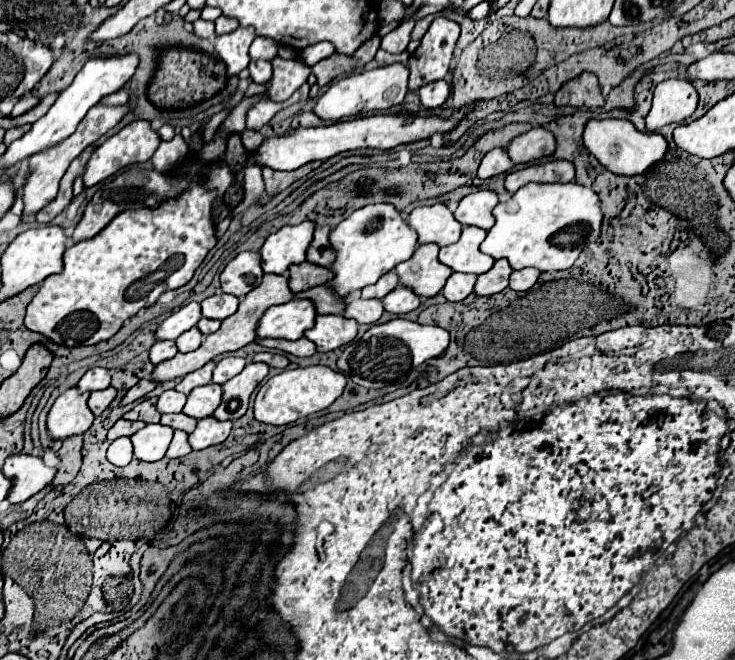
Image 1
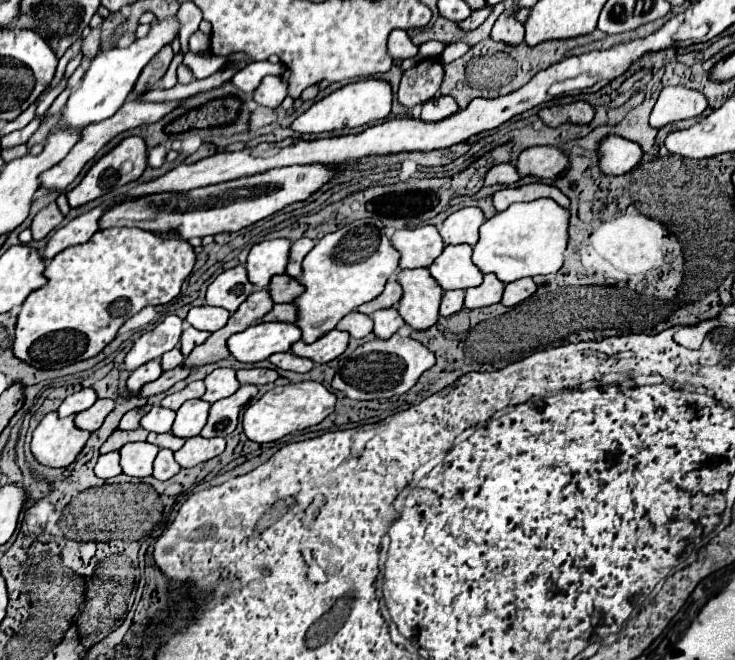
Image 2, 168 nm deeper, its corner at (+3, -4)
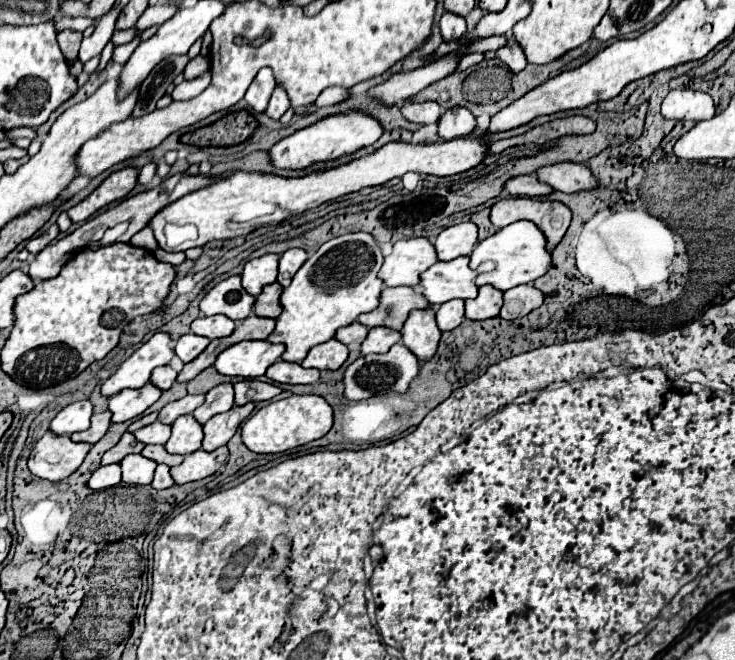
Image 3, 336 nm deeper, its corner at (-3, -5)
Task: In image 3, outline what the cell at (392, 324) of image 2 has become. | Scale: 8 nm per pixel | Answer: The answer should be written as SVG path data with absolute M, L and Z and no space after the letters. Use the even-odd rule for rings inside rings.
M371 328L369 336L361 344L361 354L387 352L397 342L401 342L401 332L391 332L391 328Z

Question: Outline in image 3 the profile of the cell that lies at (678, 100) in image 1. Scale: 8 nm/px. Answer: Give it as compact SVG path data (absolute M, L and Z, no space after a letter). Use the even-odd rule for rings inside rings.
M671 90L661 104L661 114L667 120L701 122L711 120L715 116L715 104L713 98L701 90Z

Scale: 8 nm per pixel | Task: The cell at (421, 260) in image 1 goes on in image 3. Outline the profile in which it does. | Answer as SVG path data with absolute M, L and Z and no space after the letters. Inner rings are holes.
M429 304L429 308L411 312L403 324L403 344L411 348L419 360L429 360L435 354L439 340L441 330L435 324L435 306Z

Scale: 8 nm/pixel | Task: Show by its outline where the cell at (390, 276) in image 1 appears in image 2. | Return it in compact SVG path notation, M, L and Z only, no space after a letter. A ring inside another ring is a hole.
M391 277L391 279L387 281L387 285L385 285L385 291L383 291L377 299L361 305L357 311L365 313L365 315L371 315L371 313L375 313L375 311L379 311L379 309L395 307L395 305L401 301L401 297L403 297L403 289L401 289L399 281L397 281L395 277Z

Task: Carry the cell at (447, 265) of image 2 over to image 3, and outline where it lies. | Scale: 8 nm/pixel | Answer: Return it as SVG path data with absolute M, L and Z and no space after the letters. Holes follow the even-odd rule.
M469 256L433 264L427 272L423 272L421 288L423 296L435 306L453 298L475 298L479 290L475 284L475 272L469 268Z

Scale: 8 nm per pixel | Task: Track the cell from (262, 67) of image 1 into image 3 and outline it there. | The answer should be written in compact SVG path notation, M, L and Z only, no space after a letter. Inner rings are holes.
M277 84L275 90L273 90L273 94L271 94L271 100L269 100L269 106L267 106L265 114L269 118L273 118L273 120L279 120L289 106L291 104L287 100L287 92L283 92L283 88L279 88L279 84Z

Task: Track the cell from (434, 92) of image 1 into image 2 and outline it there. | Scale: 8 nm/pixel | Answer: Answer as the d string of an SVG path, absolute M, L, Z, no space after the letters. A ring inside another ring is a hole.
M437 97L437 99L431 99L431 103L425 103L423 105L423 113L421 113L421 119L427 121L427 123L435 123L435 121L441 121L441 119L447 119L451 115L455 115L459 111L459 105L455 103L453 97Z

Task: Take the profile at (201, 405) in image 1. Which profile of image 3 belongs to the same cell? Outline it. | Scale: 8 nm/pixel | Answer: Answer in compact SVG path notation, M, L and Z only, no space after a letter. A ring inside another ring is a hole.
M187 414L175 420L171 438L167 440L165 448L171 454L189 454L201 448L201 440L203 440L203 424L199 424L193 418L193 414Z

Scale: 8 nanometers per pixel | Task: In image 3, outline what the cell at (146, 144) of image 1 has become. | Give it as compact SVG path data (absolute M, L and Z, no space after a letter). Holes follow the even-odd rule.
M127 166L113 174L109 174L85 200L81 200L77 206L69 208L69 218L73 222L83 222L89 216L93 216L103 206L125 198L133 188L137 186L137 168Z

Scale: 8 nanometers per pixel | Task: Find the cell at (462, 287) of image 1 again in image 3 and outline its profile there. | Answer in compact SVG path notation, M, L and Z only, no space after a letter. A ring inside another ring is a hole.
M449 300L441 304L437 310L437 326L441 330L453 330L463 322L465 316L465 300Z

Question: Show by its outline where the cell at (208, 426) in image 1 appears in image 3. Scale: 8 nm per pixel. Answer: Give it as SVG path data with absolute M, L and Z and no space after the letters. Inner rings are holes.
M227 446L217 448L215 452L205 452L205 450L197 450L185 456L185 460L171 468L171 476L175 480L175 484L187 484L193 480L203 480L207 476L211 476L213 472L217 472L229 458L229 450Z

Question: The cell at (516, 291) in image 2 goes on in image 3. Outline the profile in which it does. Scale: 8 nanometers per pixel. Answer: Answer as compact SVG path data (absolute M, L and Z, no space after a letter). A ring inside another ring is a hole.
M533 284L515 286L503 294L503 308L499 316L505 320L515 320L527 316L541 304L543 304L543 292L537 290Z

